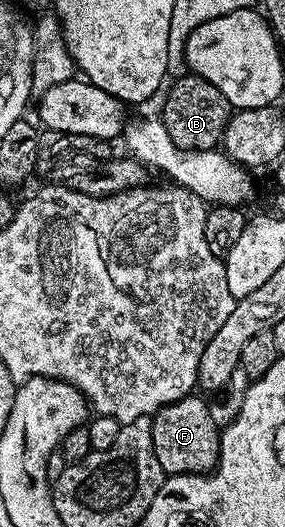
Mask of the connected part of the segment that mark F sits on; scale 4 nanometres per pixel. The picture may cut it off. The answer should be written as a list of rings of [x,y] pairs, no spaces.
[[[195,396],[177,399],[151,417],[153,451],[157,451],[157,463],[161,463],[164,474],[210,473],[219,461],[221,427],[213,423],[210,404]]]

